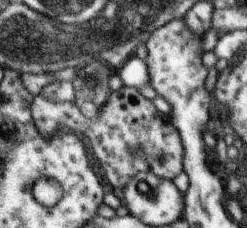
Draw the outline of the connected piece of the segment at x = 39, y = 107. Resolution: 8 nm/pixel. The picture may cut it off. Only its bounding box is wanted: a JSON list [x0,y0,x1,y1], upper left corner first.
[32,86,187,190]

